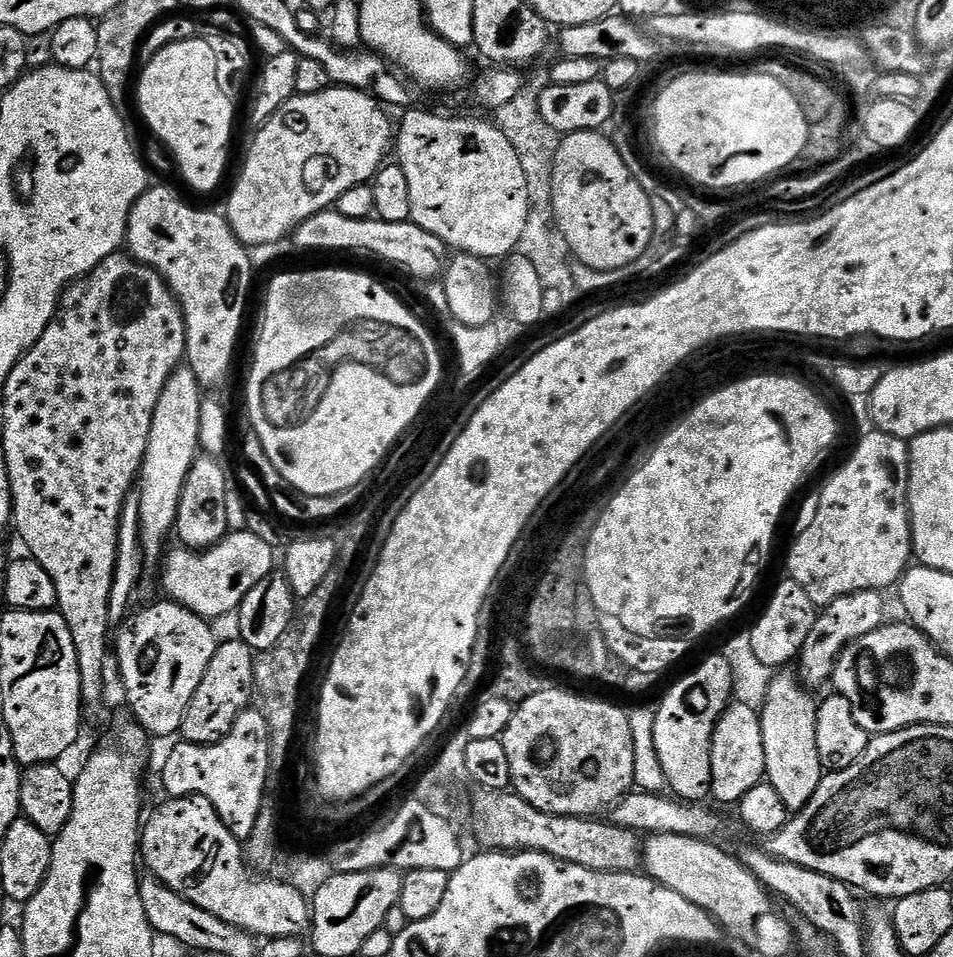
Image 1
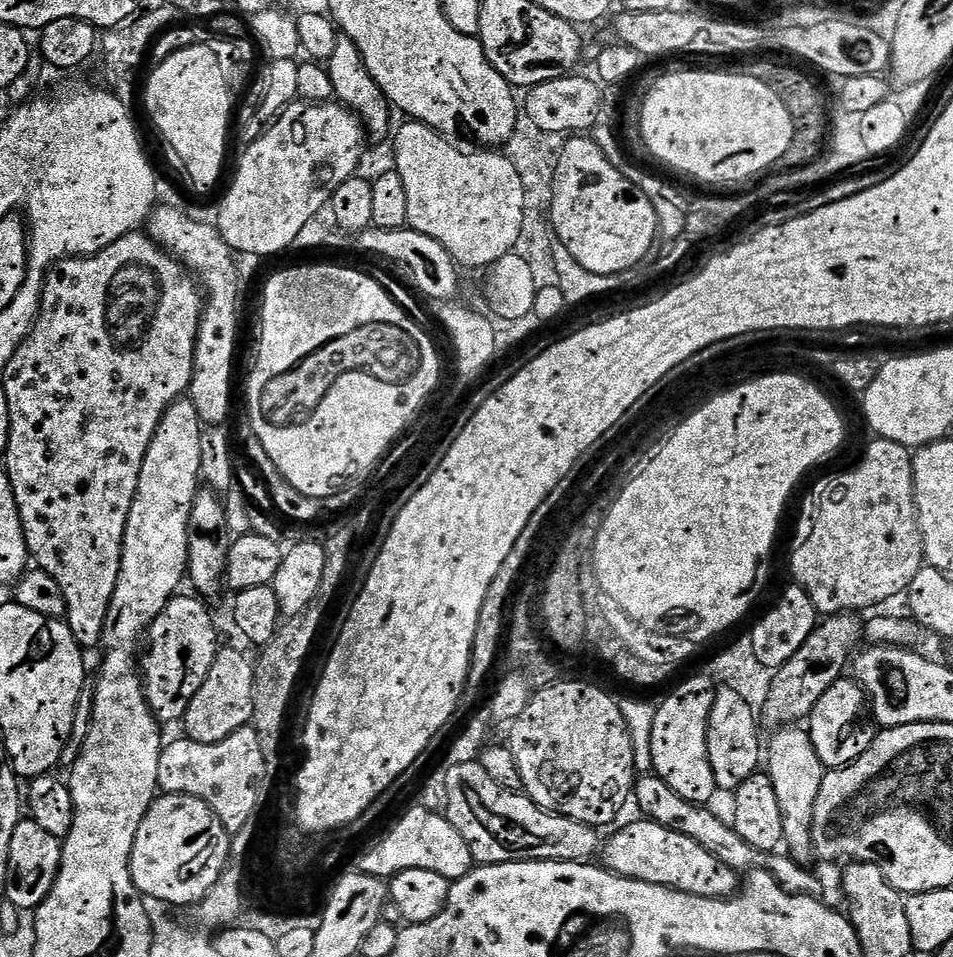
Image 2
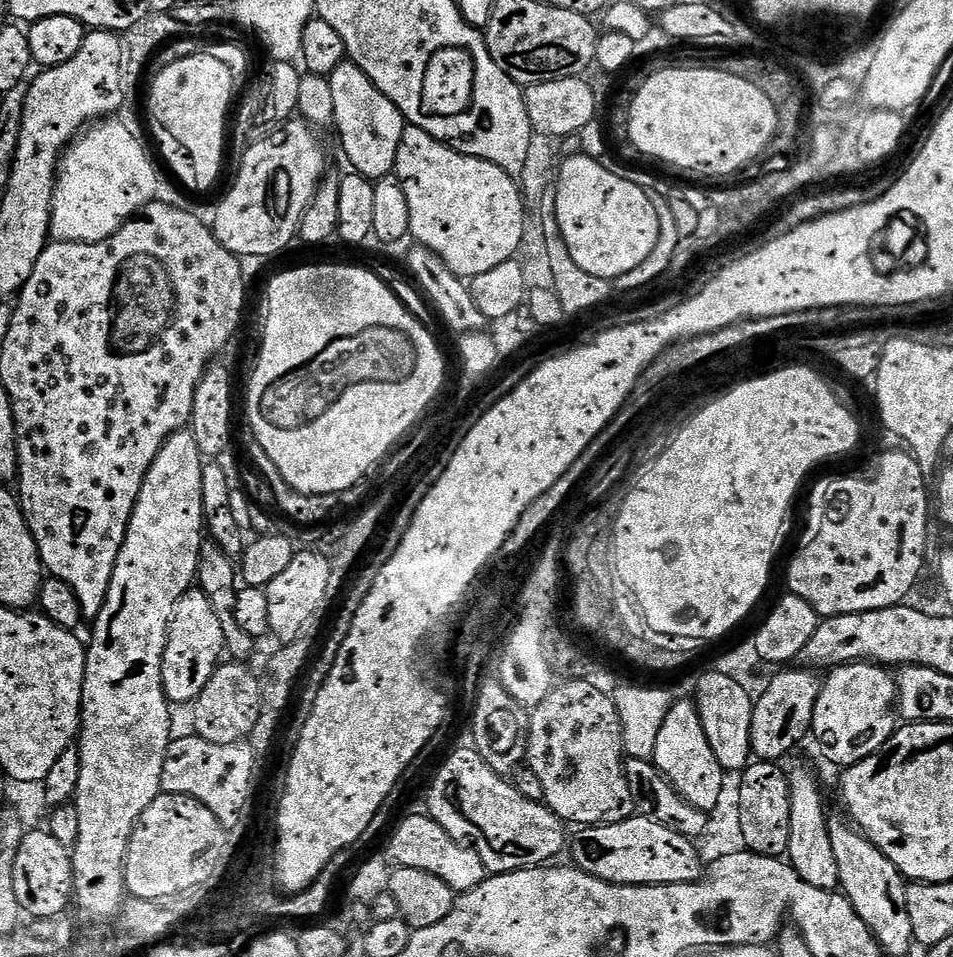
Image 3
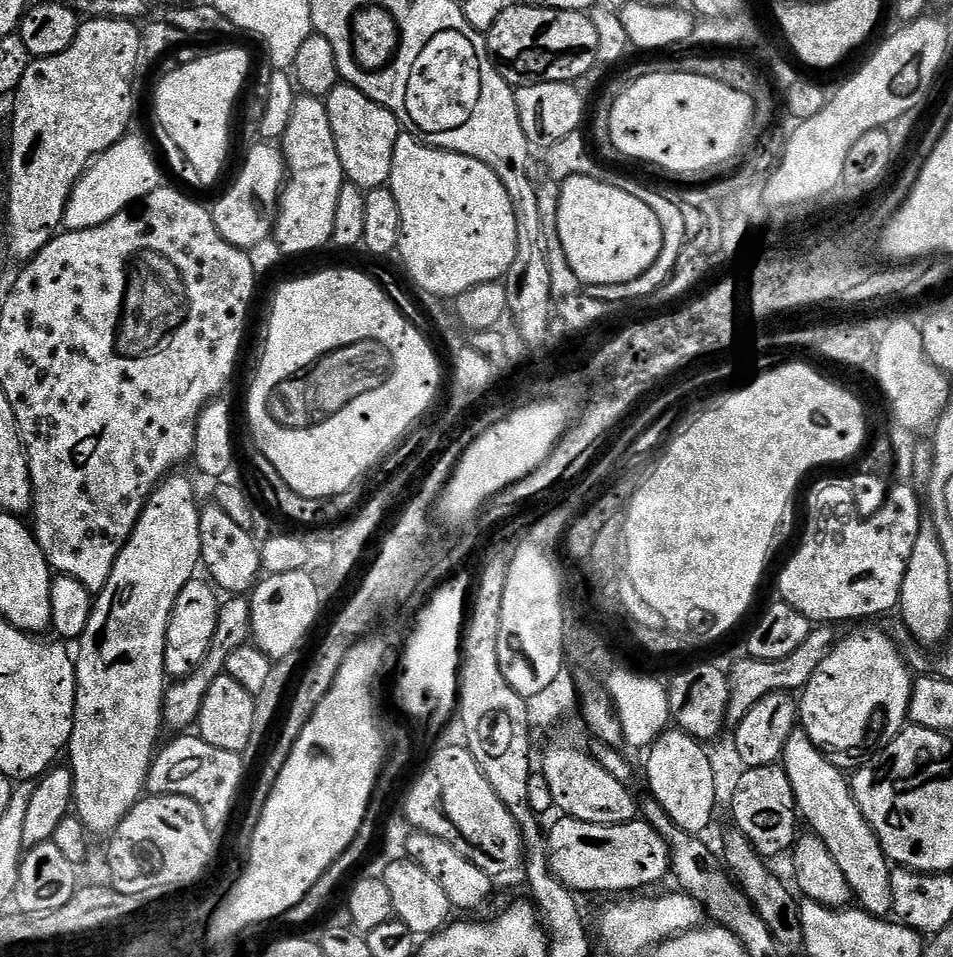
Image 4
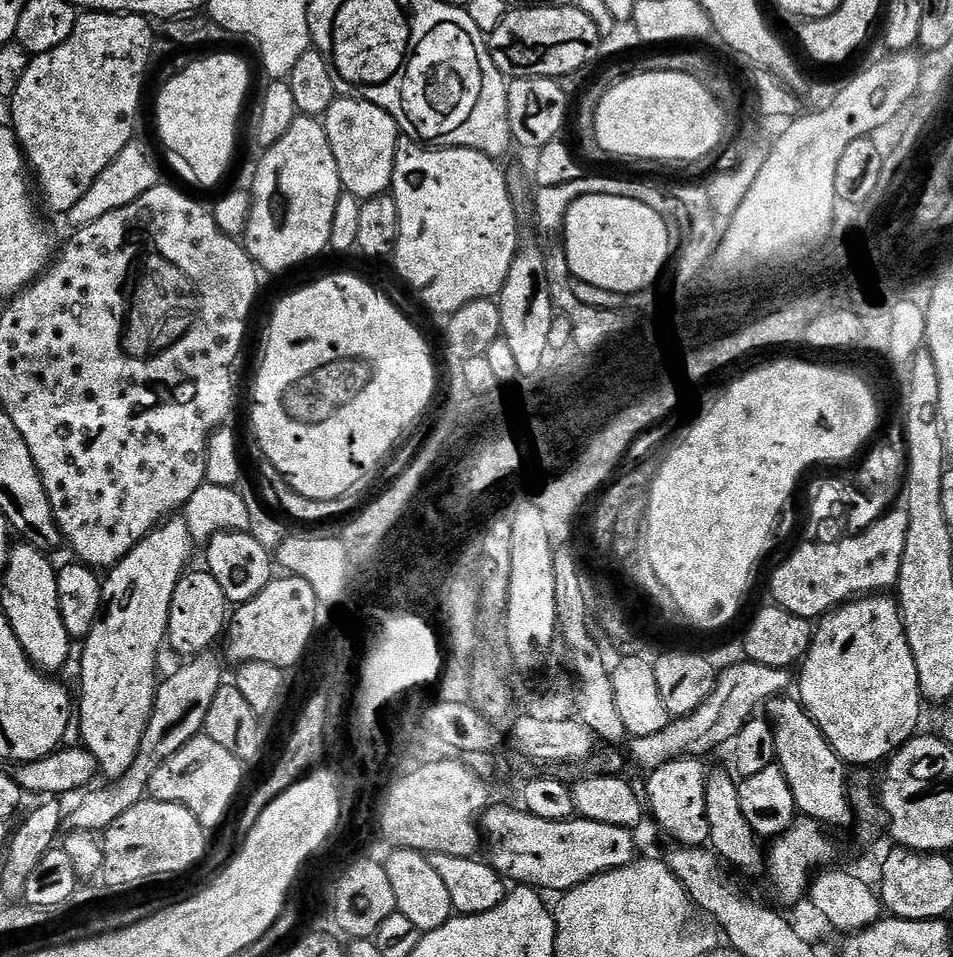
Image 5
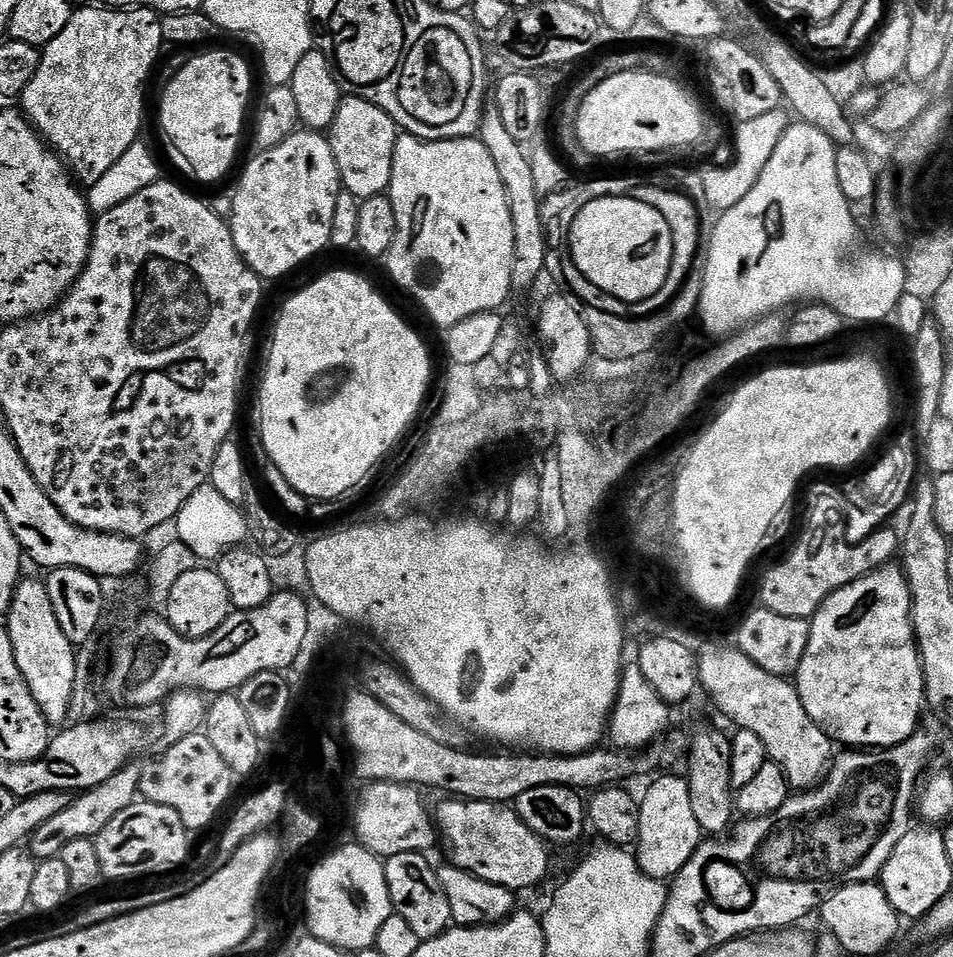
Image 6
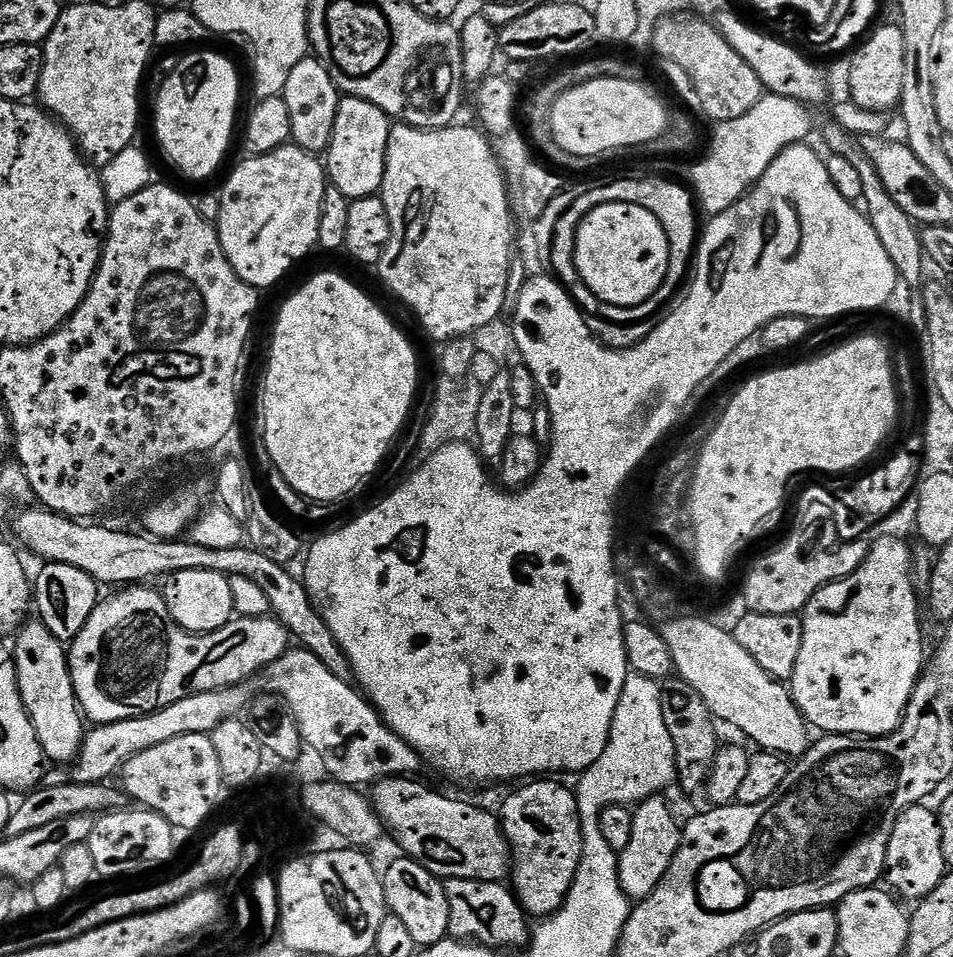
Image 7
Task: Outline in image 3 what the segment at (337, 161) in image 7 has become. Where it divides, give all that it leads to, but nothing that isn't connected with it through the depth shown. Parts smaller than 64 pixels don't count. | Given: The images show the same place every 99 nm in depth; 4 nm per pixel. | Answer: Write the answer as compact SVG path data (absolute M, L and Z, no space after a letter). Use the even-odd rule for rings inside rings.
M345 62L327 76L330 95L334 98L334 118L332 124L340 135L340 148L348 159L348 168L365 176L367 180L378 181L383 176L393 175L398 158L398 146L402 142L402 134L406 121L398 106L378 90L362 74L357 64Z

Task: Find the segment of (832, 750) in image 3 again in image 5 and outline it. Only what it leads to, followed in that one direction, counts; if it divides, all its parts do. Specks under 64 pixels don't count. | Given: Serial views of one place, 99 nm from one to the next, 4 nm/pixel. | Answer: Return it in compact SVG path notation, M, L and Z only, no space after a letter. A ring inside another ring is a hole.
M891 595L862 596L847 604L841 604L839 608L829 612L827 616L819 621L812 637L812 645L808 647L808 654L804 657L800 670L800 676L798 672L798 688L800 684L798 699L803 704L804 709L807 710L808 717L822 730L822 734L830 742L830 746L844 761L845 765L876 764L879 760L881 762L887 761L893 752L898 751L907 740L911 740L913 736L917 735L919 728L916 727L920 724L920 704L922 705L920 683L918 682L918 666L914 666L914 654L910 654L910 646L904 633L904 617L900 615L899 603Z

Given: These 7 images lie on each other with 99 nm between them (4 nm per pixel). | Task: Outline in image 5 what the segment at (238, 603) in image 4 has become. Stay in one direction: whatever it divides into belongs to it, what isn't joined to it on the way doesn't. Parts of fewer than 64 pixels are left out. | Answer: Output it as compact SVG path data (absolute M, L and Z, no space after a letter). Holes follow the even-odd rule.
M201 654L189 659L177 672L161 679L156 686L156 697L152 702L152 713L148 718L148 725L141 736L140 751L132 760L132 764L121 775L111 781L109 788L96 788L85 791L80 805L66 816L67 827L76 832L103 833L130 806L145 799L150 778L154 778L158 766L166 762L186 742L201 735L206 722L206 710L210 710L210 702L214 702L214 694L218 694L224 672L220 669L220 660L213 654Z

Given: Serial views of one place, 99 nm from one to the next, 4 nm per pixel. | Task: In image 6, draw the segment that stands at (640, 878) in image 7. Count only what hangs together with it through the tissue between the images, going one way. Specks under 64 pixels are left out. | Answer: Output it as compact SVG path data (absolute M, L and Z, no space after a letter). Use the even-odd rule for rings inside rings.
M676 774L657 775L645 790L644 797L641 795L638 800L640 817L634 857L644 875L661 882L671 881L673 876L677 876L702 843L698 818L694 818L694 810L690 807L687 779L683 775L672 775Z

